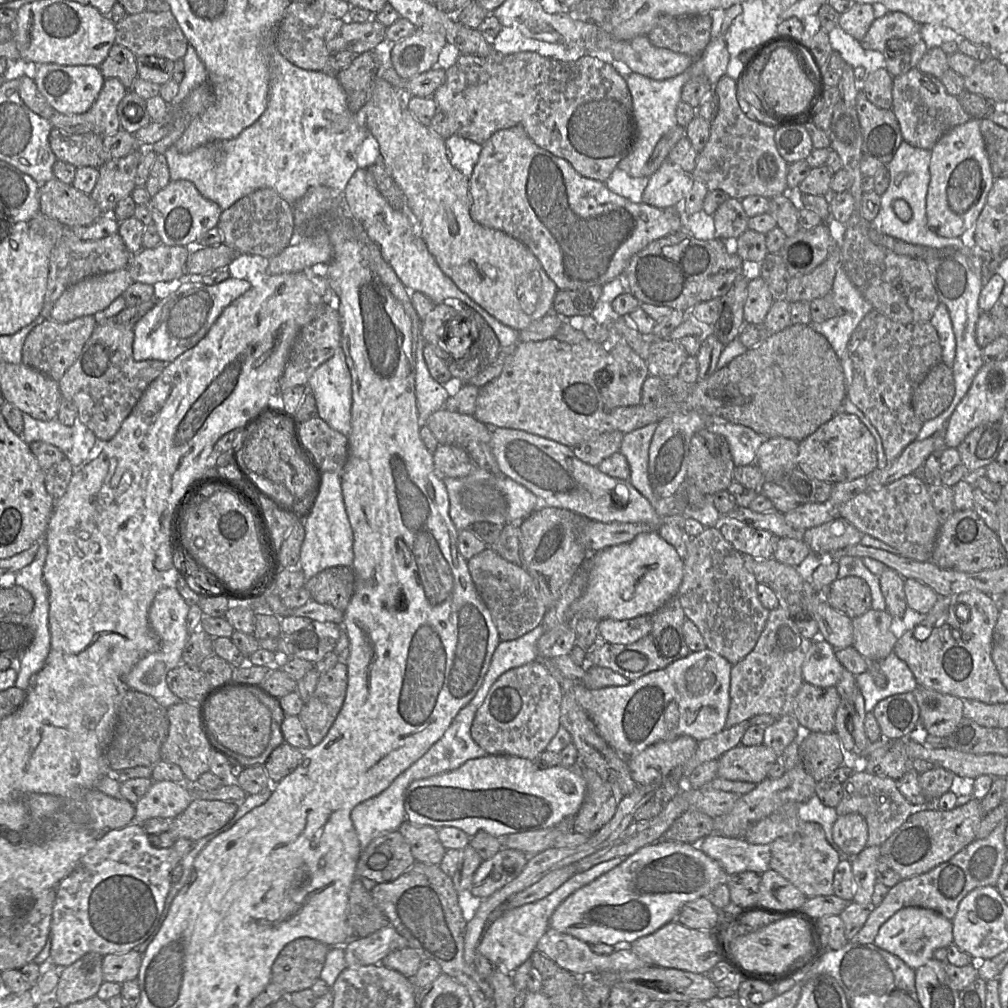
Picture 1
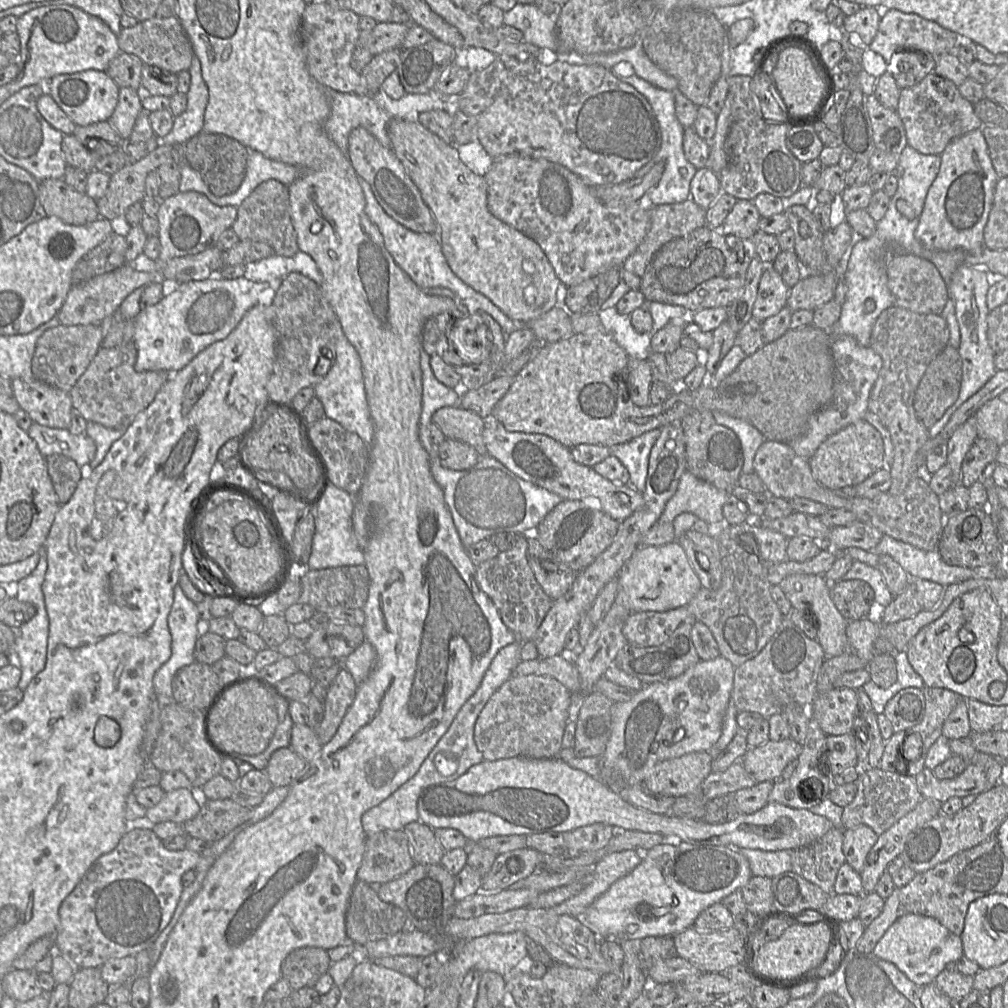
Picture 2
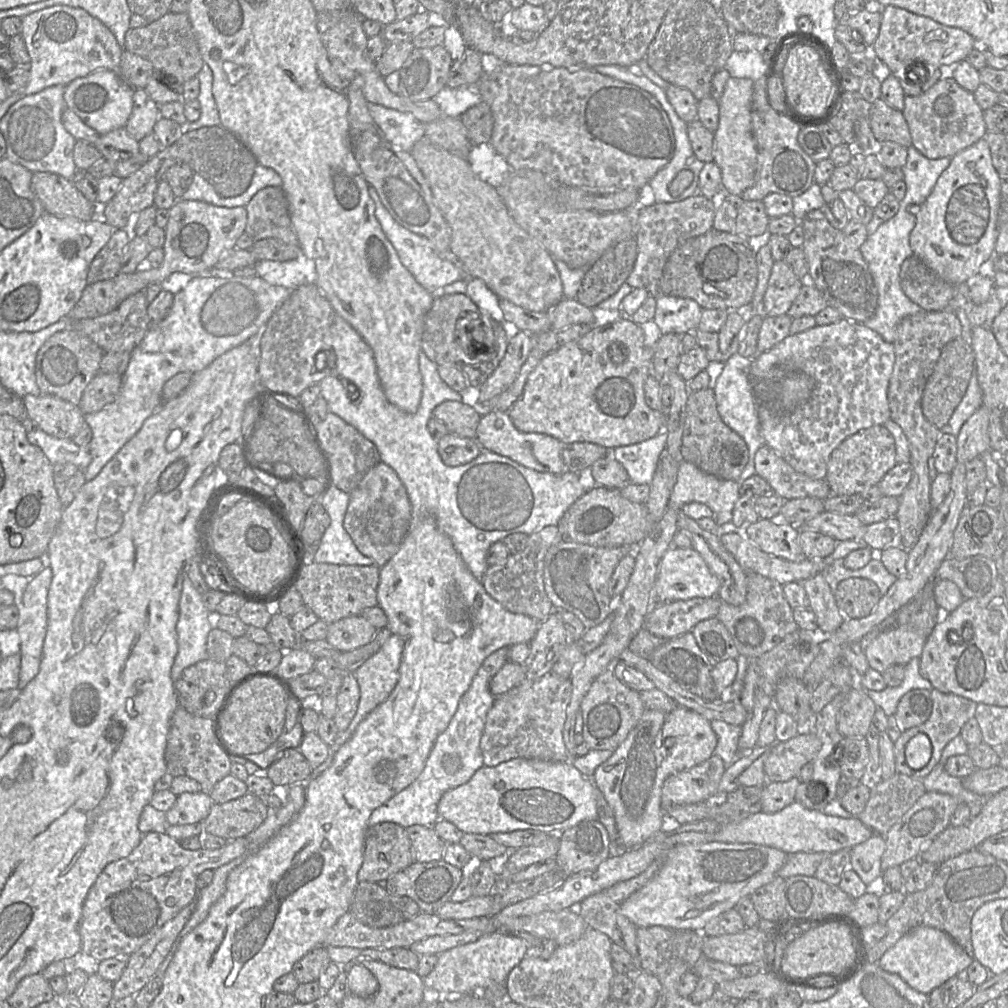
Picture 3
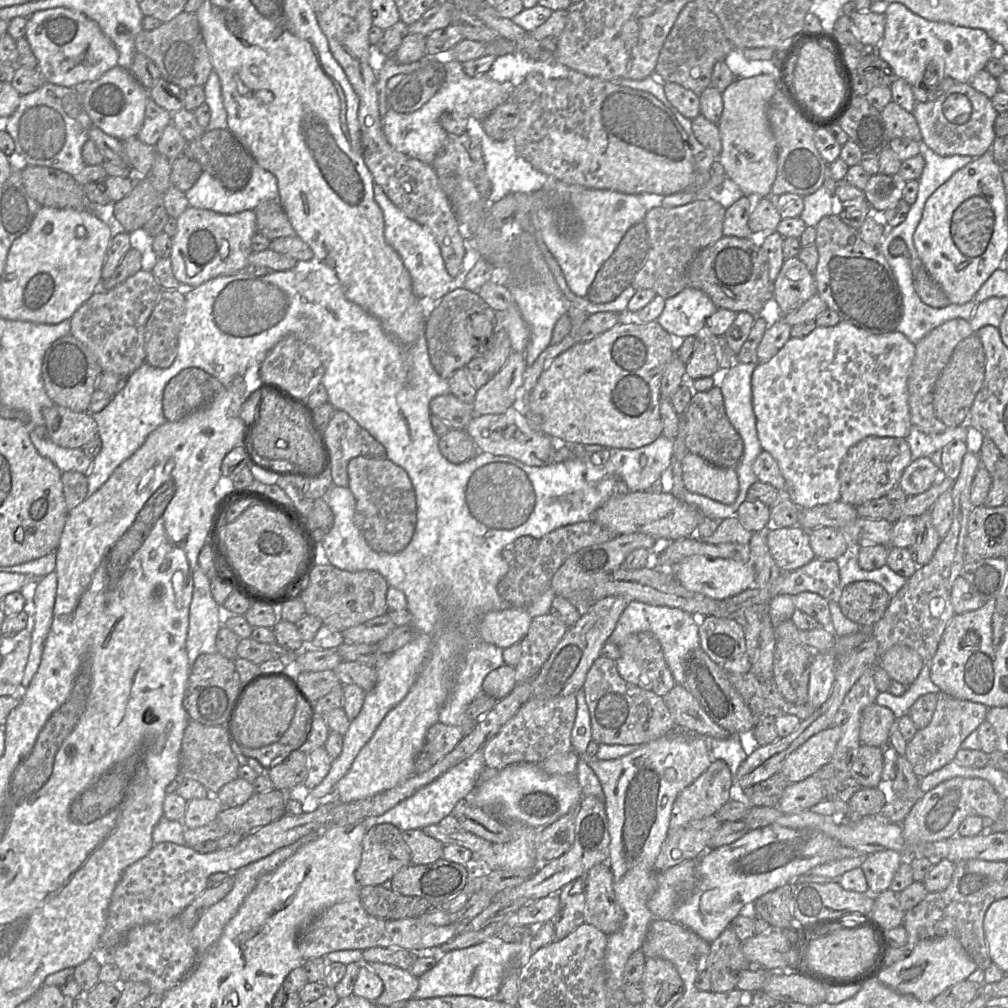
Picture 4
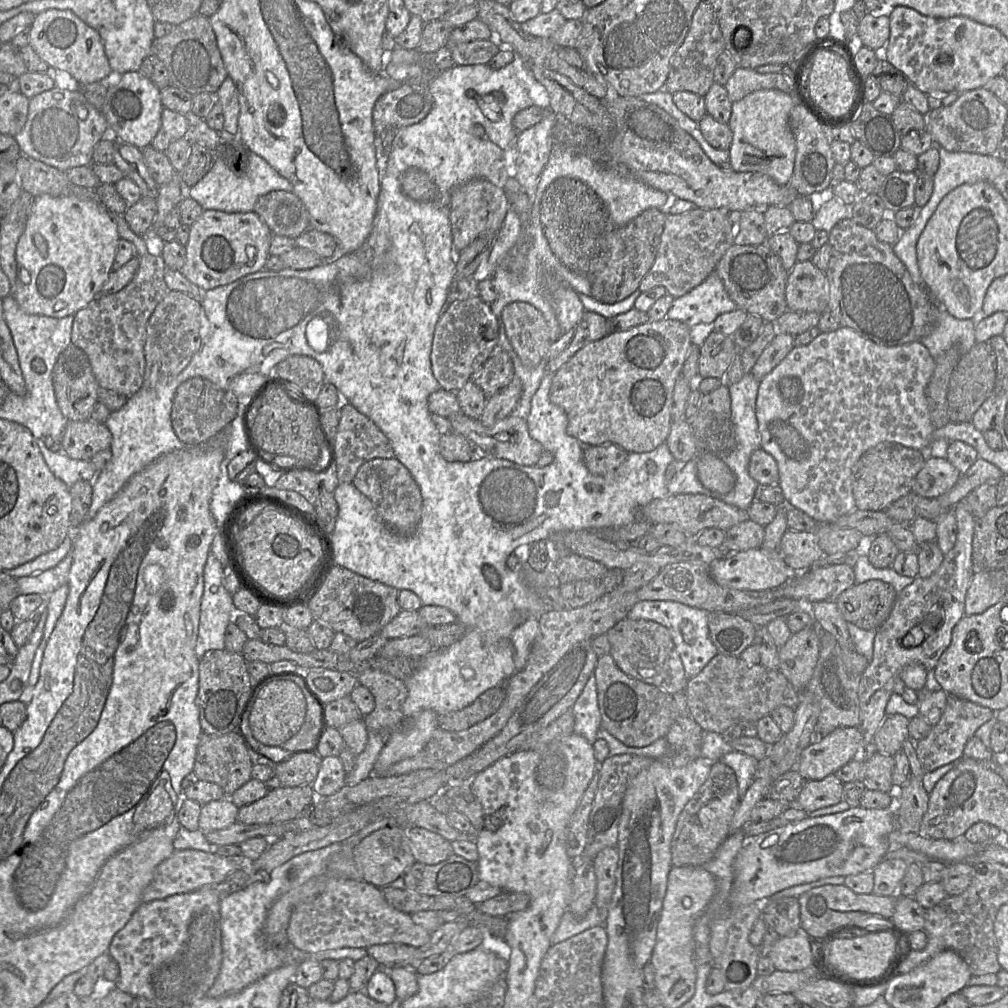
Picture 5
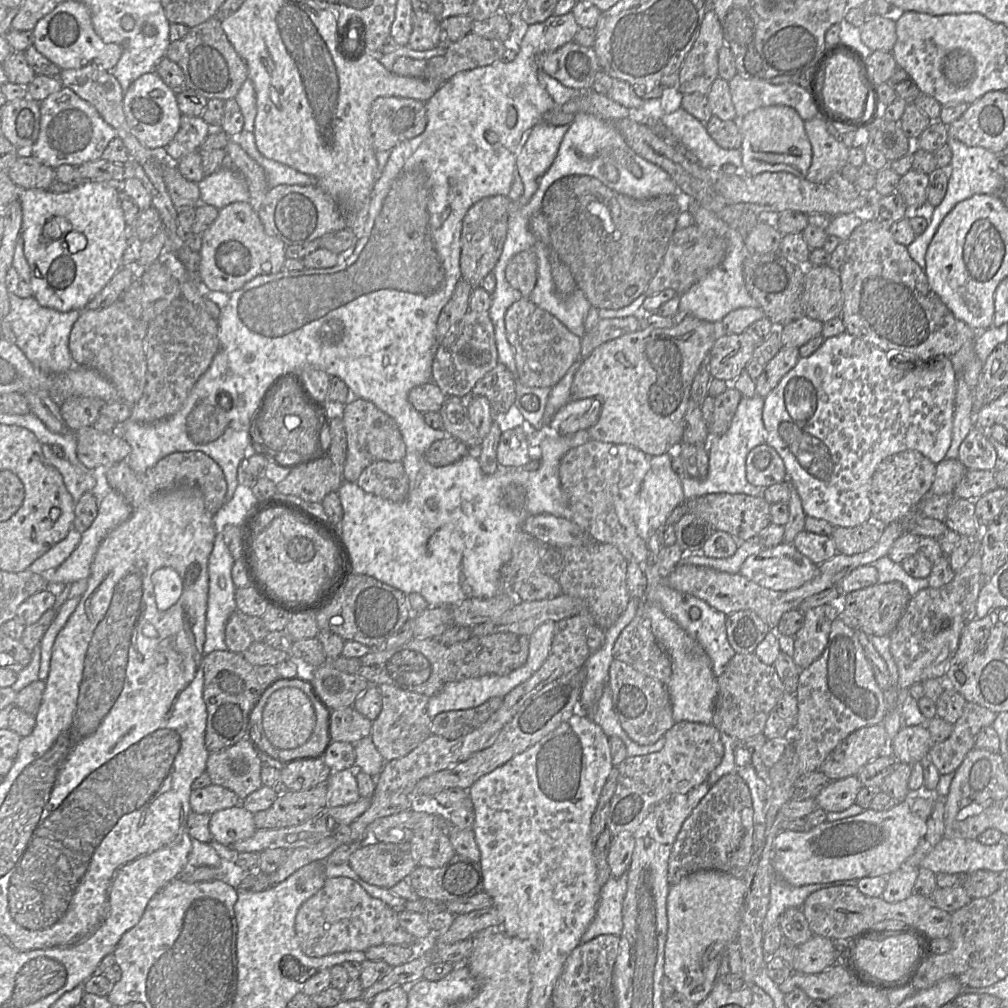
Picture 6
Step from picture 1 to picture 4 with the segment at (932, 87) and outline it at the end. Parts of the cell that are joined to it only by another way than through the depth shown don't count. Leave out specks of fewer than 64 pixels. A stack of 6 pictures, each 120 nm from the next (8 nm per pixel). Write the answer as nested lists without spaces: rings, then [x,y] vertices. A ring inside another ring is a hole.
[[[956,82],[930,102],[916,102],[912,109],[921,133],[921,142],[941,156],[981,156],[991,149],[996,138],[994,121],[998,112],[985,94],[969,83]]]

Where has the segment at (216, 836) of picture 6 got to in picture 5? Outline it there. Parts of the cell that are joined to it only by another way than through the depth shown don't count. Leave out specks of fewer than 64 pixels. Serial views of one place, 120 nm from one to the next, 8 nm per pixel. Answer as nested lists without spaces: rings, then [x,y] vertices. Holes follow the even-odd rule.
[[[229,797],[201,805],[199,830],[209,832],[228,827],[237,821],[238,809]]]

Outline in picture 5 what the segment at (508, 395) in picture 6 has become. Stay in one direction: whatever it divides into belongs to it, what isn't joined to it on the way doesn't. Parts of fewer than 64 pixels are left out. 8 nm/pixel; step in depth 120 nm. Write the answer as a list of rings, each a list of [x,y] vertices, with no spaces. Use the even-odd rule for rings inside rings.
[[[496,347],[488,360],[473,374],[471,380],[491,397],[506,387],[514,378],[514,367],[509,354]]]

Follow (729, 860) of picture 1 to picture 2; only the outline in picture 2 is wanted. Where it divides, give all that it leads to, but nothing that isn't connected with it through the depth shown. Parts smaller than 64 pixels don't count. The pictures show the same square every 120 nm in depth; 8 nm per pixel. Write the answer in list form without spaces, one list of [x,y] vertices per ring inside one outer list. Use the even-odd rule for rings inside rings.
[[[737,848],[749,862],[752,876],[774,878],[785,872],[792,872],[793,850],[762,851]]]

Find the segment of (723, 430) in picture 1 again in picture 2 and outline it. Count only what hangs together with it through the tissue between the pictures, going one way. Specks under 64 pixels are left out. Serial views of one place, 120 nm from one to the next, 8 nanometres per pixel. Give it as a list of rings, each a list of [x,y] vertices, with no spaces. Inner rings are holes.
[[[719,410],[712,411],[715,421],[731,429],[739,438],[743,450],[744,462],[741,473],[749,474],[754,472],[754,457],[758,448],[766,440],[763,434],[750,423],[729,416]]]

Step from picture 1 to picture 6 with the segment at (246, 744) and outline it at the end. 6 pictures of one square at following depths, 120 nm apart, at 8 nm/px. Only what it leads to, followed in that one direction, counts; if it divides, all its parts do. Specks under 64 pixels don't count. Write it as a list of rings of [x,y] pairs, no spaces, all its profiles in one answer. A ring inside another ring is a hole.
[[[283,687],[273,692],[262,712],[263,731],[272,746],[279,749],[293,749],[304,744],[311,736],[316,715],[310,698],[301,689]]]

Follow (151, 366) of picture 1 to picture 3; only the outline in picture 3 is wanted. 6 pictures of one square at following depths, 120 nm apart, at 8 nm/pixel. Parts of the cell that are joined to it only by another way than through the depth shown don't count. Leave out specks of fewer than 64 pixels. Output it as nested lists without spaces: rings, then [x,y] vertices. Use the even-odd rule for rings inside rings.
[[[99,372],[87,385],[79,403],[84,414],[95,413],[112,403],[122,386],[122,375]]]

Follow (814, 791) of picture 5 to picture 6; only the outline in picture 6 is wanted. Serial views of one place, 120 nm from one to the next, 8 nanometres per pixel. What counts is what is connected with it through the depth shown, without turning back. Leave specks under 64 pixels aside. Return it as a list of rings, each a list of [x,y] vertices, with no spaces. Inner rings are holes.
[[[856,776],[832,780],[815,797],[818,808],[826,812],[841,812],[851,805],[855,800],[863,784]]]

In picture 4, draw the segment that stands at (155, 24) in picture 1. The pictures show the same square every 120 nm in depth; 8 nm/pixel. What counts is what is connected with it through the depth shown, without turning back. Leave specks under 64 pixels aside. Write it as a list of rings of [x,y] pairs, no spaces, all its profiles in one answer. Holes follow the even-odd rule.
[[[181,12],[152,31],[141,31],[135,38],[136,52],[150,58],[159,68],[162,78],[187,91],[202,86],[213,71],[200,24],[195,13]]]

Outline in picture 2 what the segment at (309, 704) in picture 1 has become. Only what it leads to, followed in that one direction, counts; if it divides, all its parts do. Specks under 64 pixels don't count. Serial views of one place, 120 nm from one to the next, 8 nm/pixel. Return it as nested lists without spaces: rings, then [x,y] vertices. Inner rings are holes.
[[[342,667],[327,688],[323,701],[324,716],[318,728],[312,728],[322,745],[330,742],[335,735],[348,708],[354,701],[357,685],[349,671]]]

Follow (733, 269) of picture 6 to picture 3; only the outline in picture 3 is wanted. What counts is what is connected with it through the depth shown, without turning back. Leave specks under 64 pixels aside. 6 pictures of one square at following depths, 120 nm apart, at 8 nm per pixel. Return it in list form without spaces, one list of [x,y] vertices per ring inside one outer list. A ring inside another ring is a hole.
[[[659,295],[652,321],[662,334],[682,336],[698,329],[702,311],[692,299]]]

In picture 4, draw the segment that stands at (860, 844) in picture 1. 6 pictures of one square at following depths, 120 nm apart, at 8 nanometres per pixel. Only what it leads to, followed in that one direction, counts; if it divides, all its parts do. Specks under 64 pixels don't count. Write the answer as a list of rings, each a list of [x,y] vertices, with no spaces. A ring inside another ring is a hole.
[[[895,850],[877,851],[867,855],[861,865],[869,892],[876,896],[888,890],[901,862],[906,858]]]

